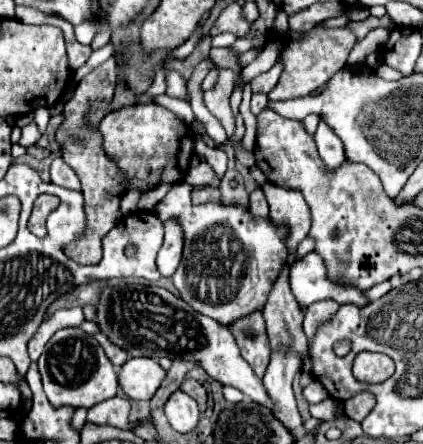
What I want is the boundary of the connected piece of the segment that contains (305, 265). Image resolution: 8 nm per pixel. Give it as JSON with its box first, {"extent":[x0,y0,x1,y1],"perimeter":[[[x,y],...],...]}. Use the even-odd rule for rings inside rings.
{"extent":[290,252,366,308],"perimeter":[[[316,252],[290,264],[290,288],[302,308],[324,298],[332,298],[338,304],[366,304],[366,298],[358,288],[336,288],[336,284],[326,278],[324,264]]]}

